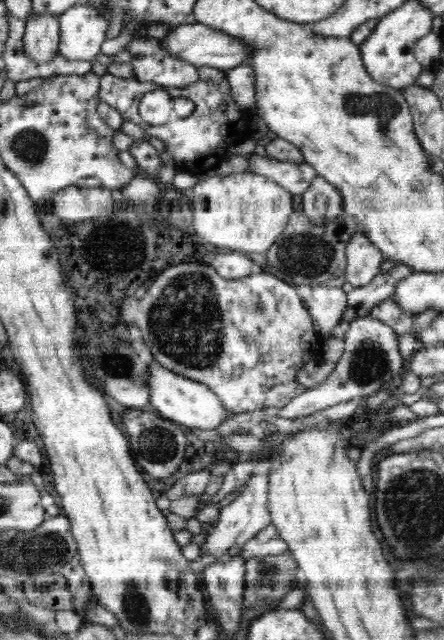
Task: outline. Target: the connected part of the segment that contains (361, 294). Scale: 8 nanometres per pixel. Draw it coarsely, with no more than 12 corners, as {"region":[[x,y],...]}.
{"region":[[395,264],[368,285],[347,293],[342,321],[368,316],[412,272]]}

